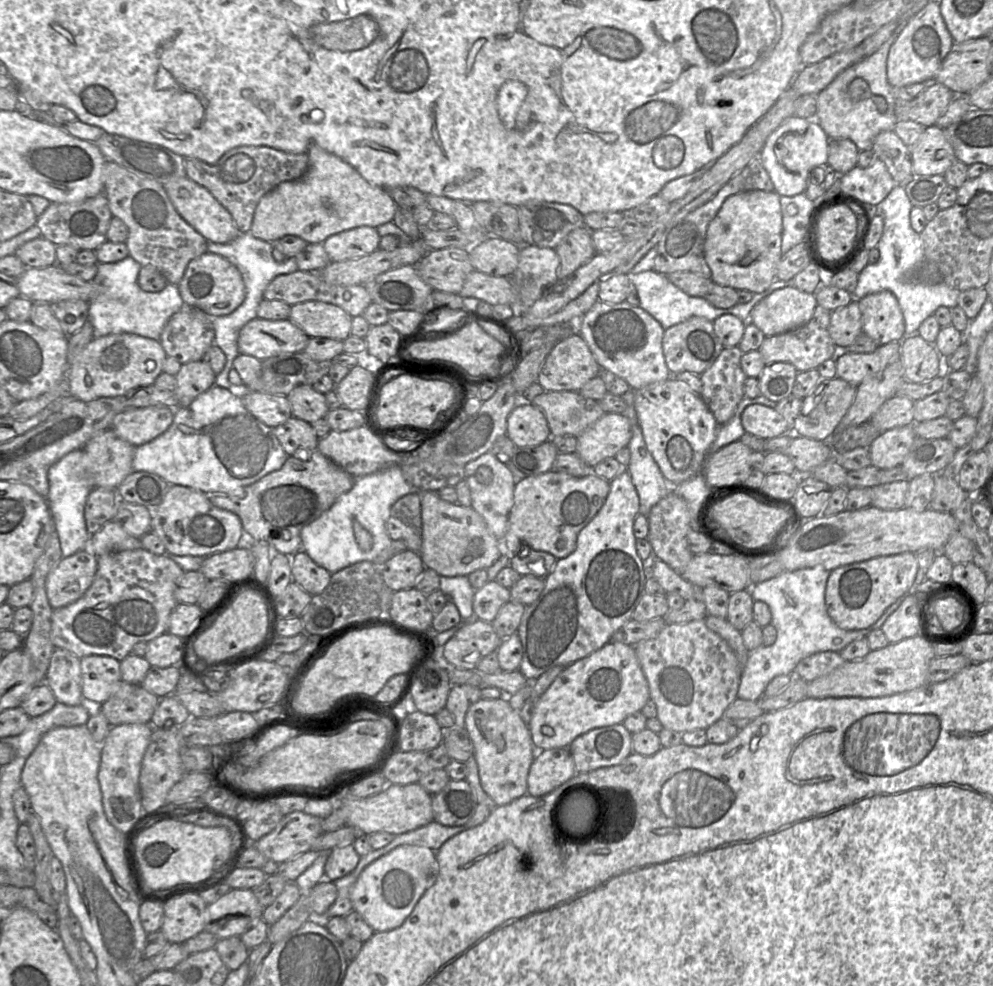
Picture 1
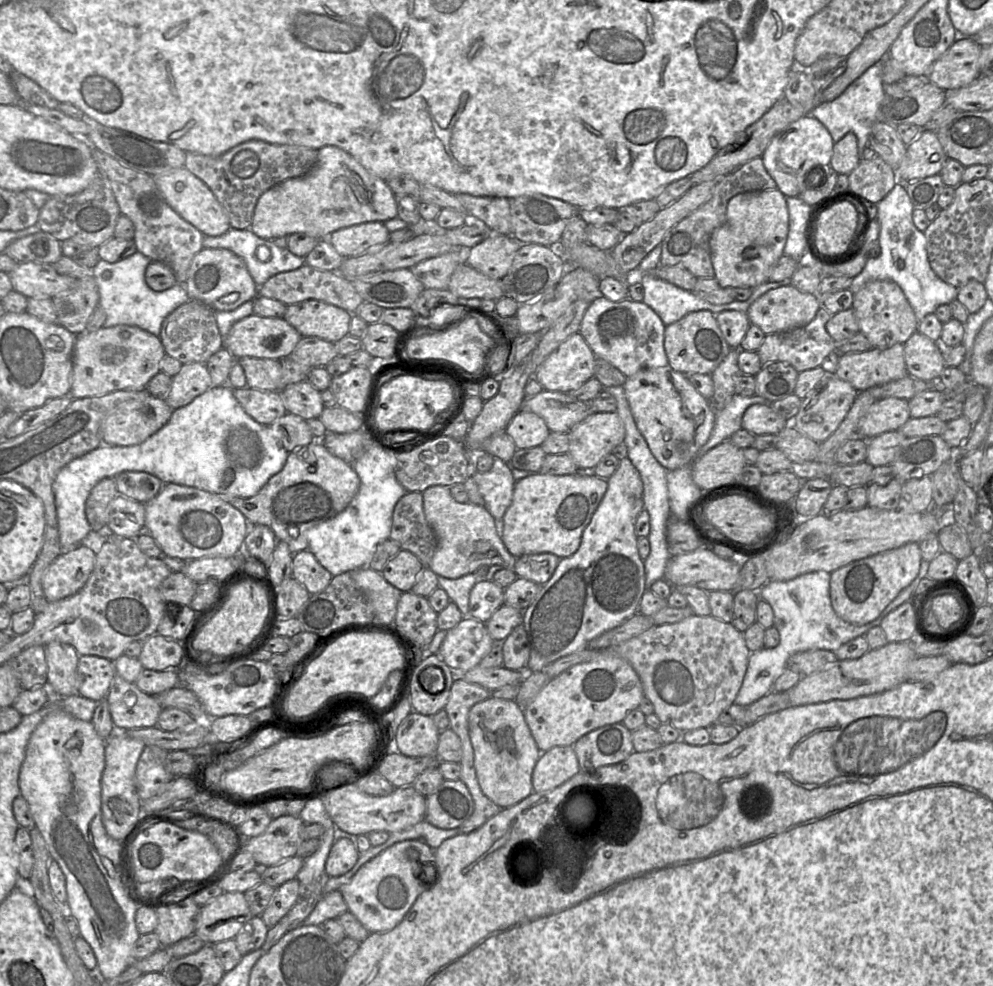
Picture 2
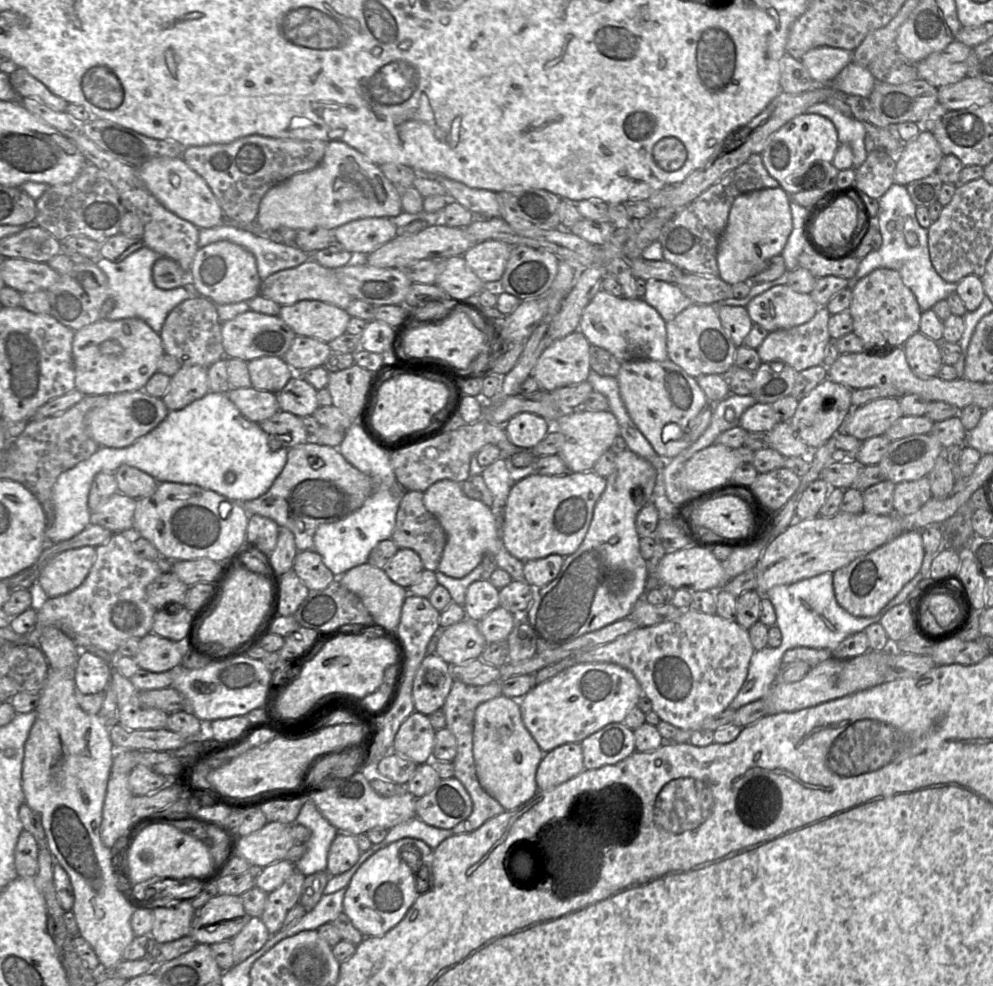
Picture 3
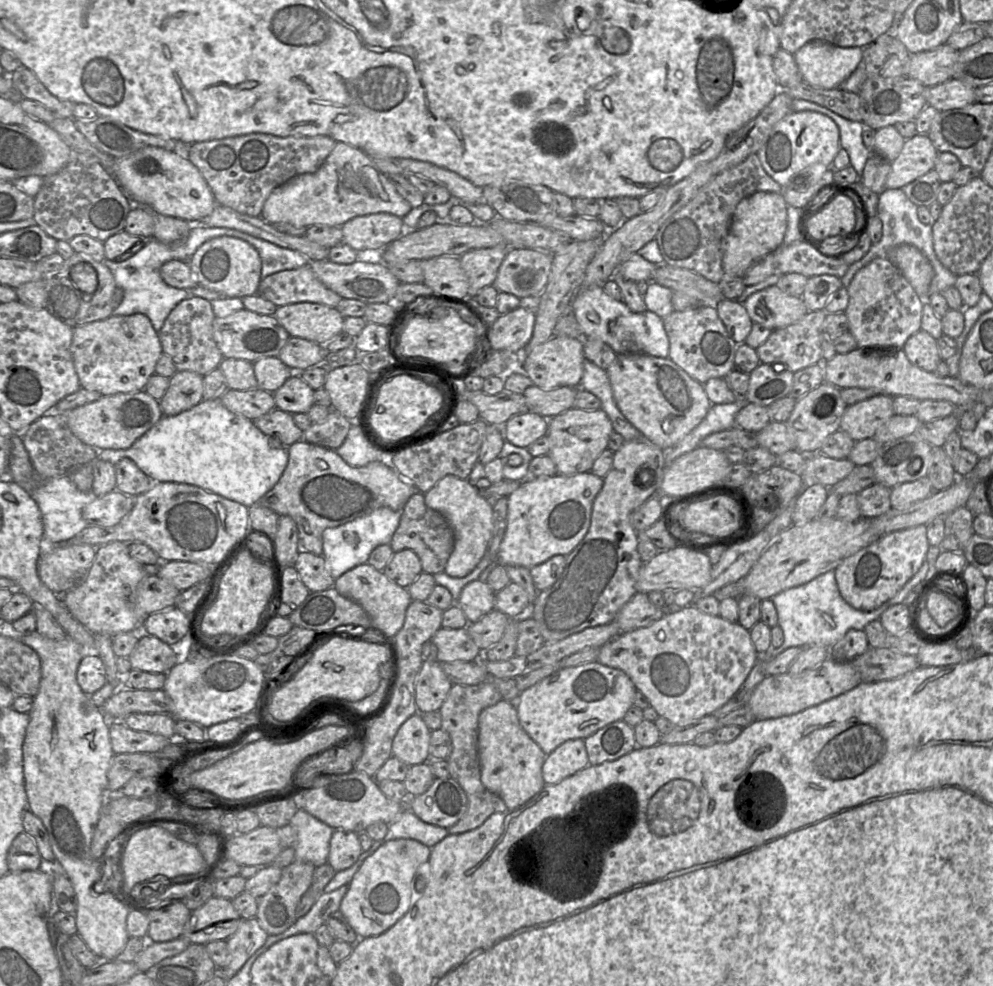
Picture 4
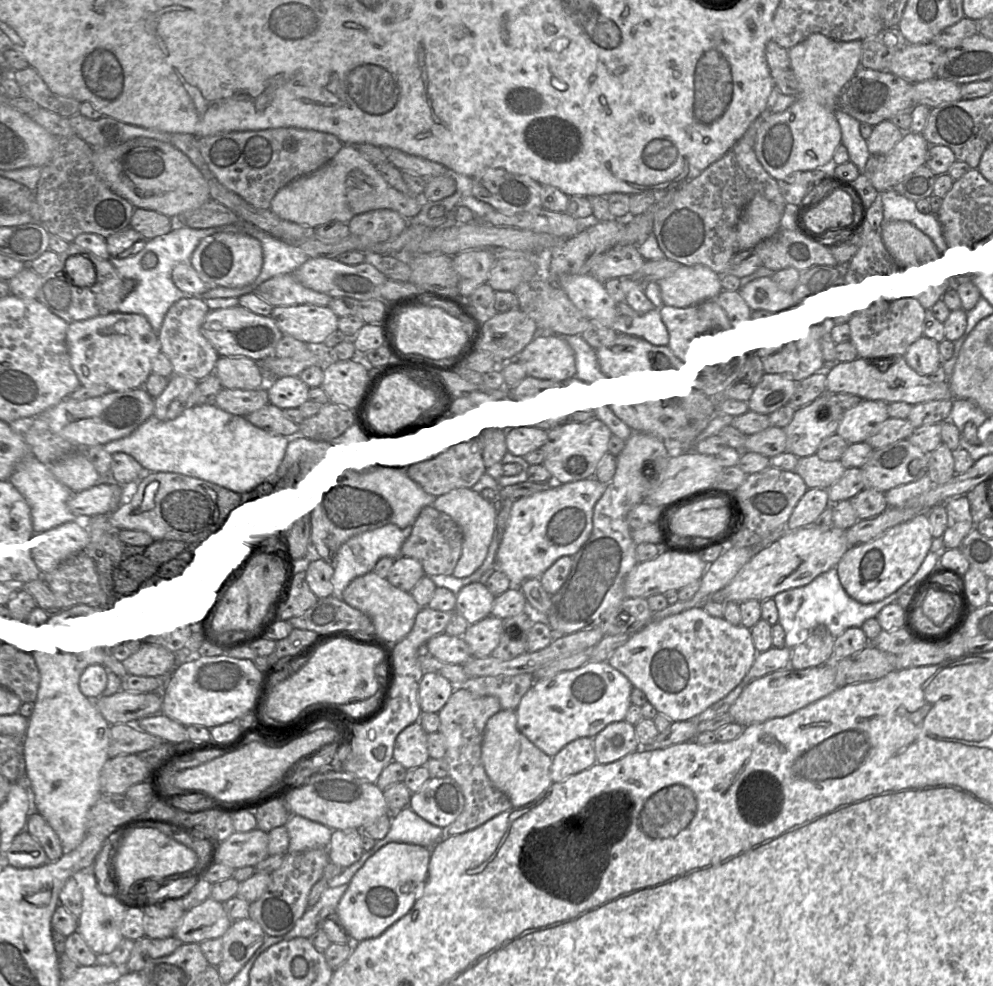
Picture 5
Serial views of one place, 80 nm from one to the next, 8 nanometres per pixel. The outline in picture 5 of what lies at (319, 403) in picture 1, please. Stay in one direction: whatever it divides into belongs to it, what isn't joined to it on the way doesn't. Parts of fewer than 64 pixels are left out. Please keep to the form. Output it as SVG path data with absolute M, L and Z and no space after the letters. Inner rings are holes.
M299 376L274 378L263 388L266 388L268 393L269 404L281 410L299 409L309 400L310 388Z

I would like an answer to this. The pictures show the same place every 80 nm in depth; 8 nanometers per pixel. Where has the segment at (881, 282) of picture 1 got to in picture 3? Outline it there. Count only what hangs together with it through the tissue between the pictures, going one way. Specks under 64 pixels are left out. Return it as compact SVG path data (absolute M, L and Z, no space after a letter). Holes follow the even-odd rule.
M893 183L878 199L877 223L882 235L882 245L878 250L871 250L860 260L855 275L848 280L848 288L852 290L855 284L865 275L877 268L889 268L899 272L902 282L914 294L921 312L932 309L940 300L956 292L956 283L944 281L931 264L928 249L928 230L922 228L916 219L917 206L911 200L906 186ZM905 232L915 232L917 244L909 246L905 240Z

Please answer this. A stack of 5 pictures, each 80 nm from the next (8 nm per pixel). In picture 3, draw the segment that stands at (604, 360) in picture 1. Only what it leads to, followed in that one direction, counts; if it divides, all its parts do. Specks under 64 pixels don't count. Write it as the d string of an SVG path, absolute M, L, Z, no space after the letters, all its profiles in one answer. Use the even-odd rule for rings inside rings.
M600 289L583 310L579 331L591 345L607 350L620 363L668 359L666 322L652 306L640 298L618 298Z

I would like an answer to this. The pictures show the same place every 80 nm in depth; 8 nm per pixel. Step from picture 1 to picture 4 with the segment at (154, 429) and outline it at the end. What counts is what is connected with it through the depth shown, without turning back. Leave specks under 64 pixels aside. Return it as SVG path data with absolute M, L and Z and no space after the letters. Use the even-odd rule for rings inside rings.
M144 390L102 396L63 413L72 433L96 450L128 448L163 417L159 401Z

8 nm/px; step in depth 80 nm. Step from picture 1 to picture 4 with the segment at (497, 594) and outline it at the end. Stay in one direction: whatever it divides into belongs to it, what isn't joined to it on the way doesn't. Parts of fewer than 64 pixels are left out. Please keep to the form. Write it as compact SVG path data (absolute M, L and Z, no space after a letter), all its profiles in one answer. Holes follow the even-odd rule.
M475 580L468 583L455 602L468 623L475 623L495 608L496 592L486 583Z

